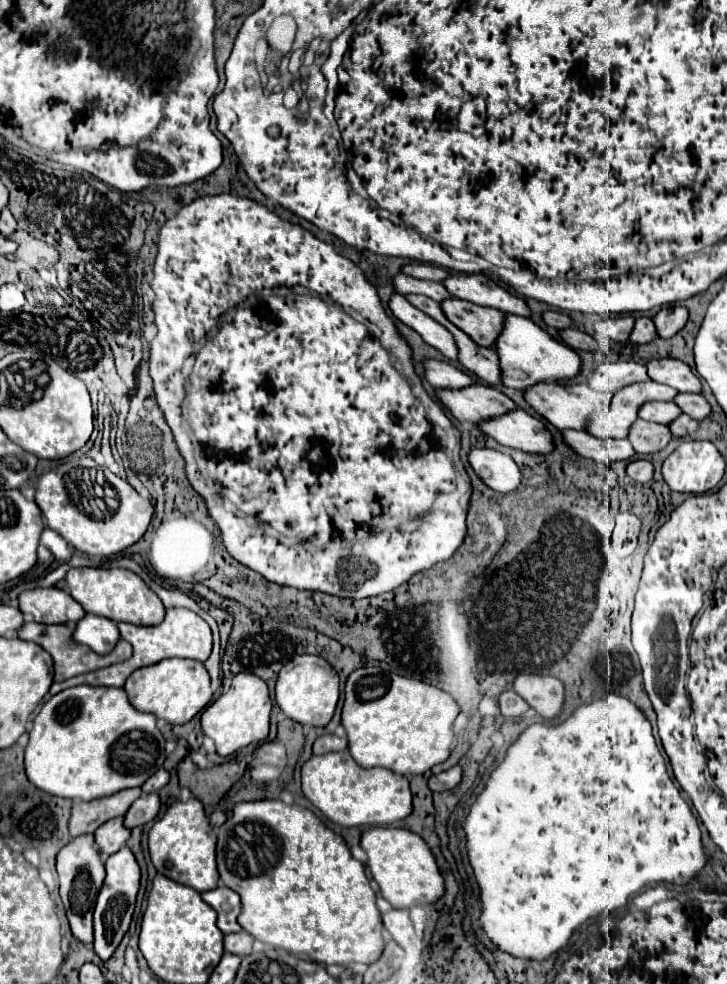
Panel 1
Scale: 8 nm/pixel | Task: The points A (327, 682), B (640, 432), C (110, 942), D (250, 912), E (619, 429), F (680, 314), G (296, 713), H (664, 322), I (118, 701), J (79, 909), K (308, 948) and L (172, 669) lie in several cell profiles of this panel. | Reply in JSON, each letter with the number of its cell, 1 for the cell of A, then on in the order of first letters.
{"A":1,"B":2,"C":3,"D":4,"E":5,"F":6,"G":1,"H":6,"I":7,"J":8,"K":4,"L":9}

